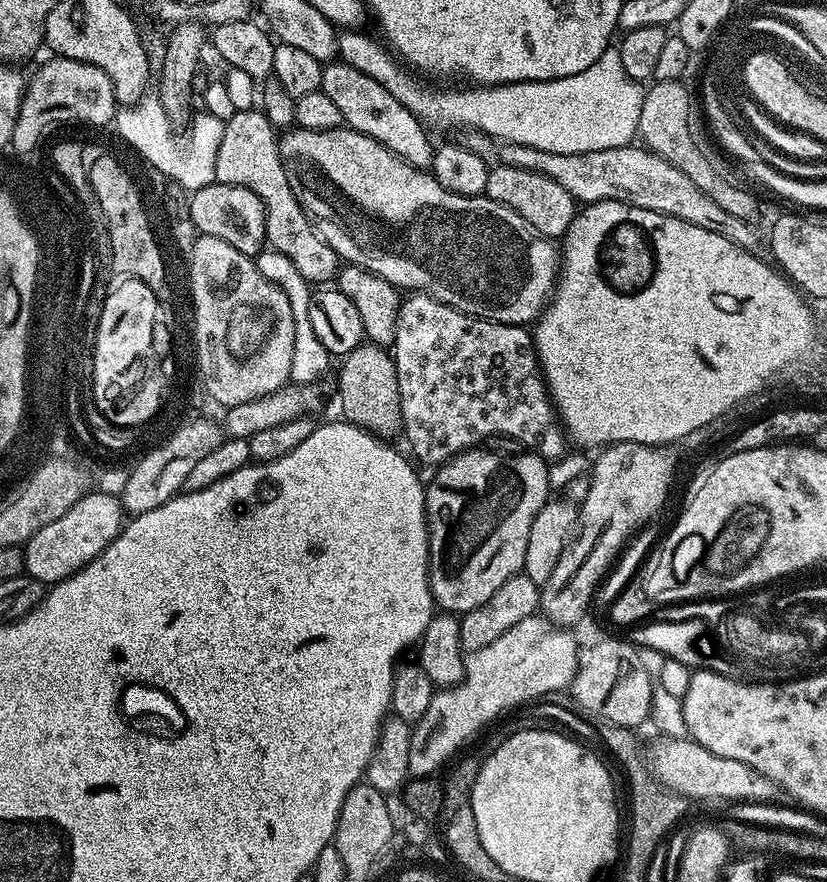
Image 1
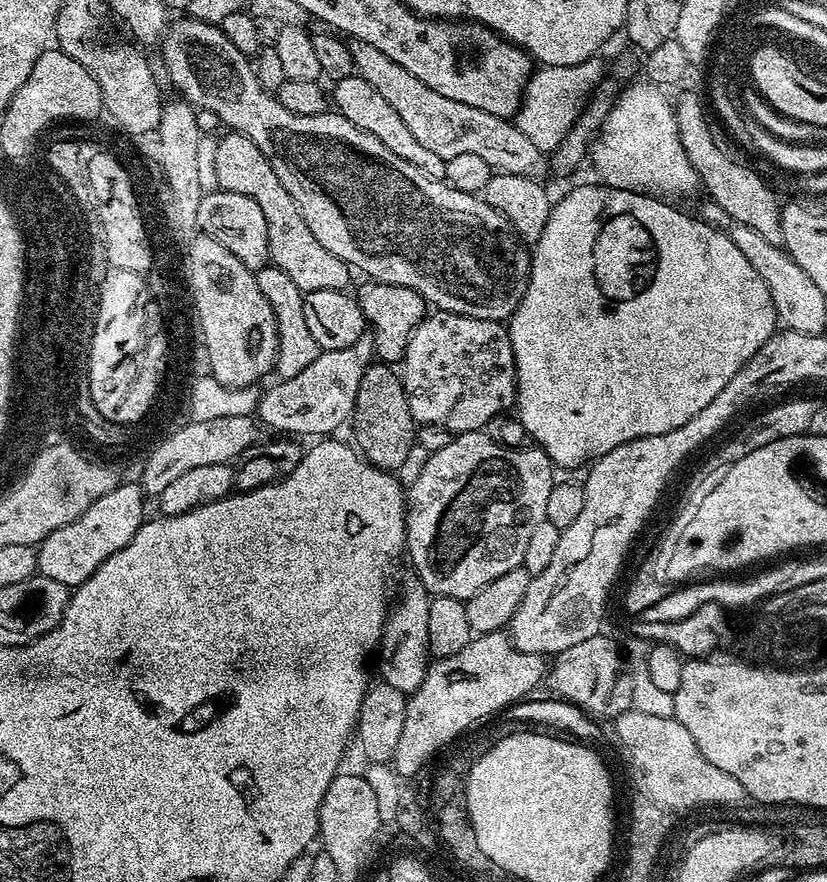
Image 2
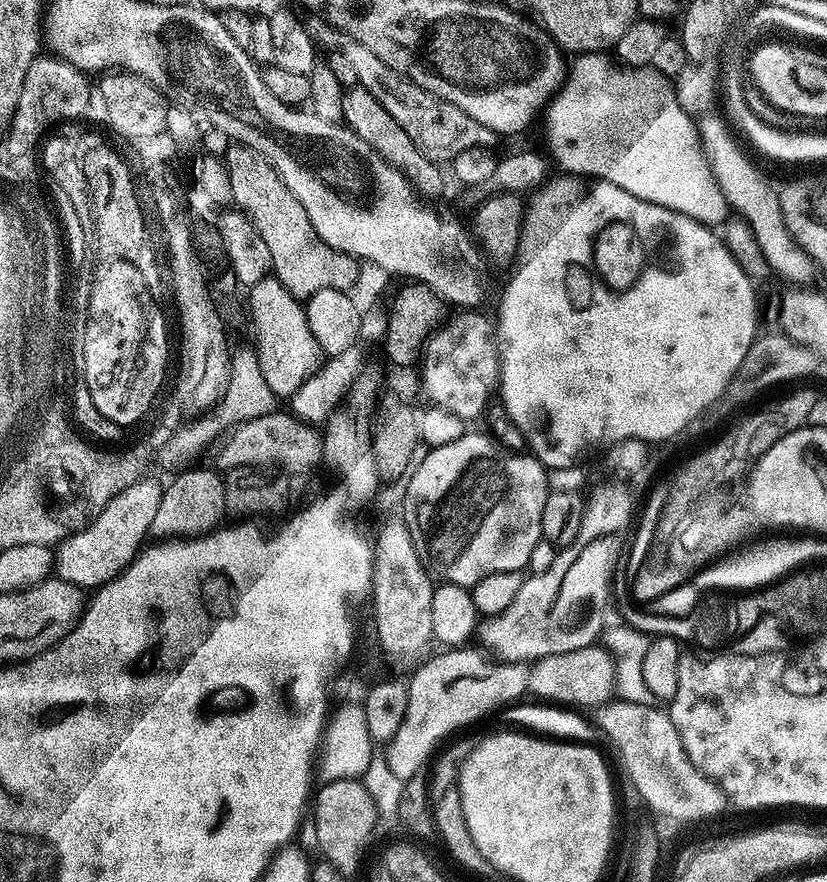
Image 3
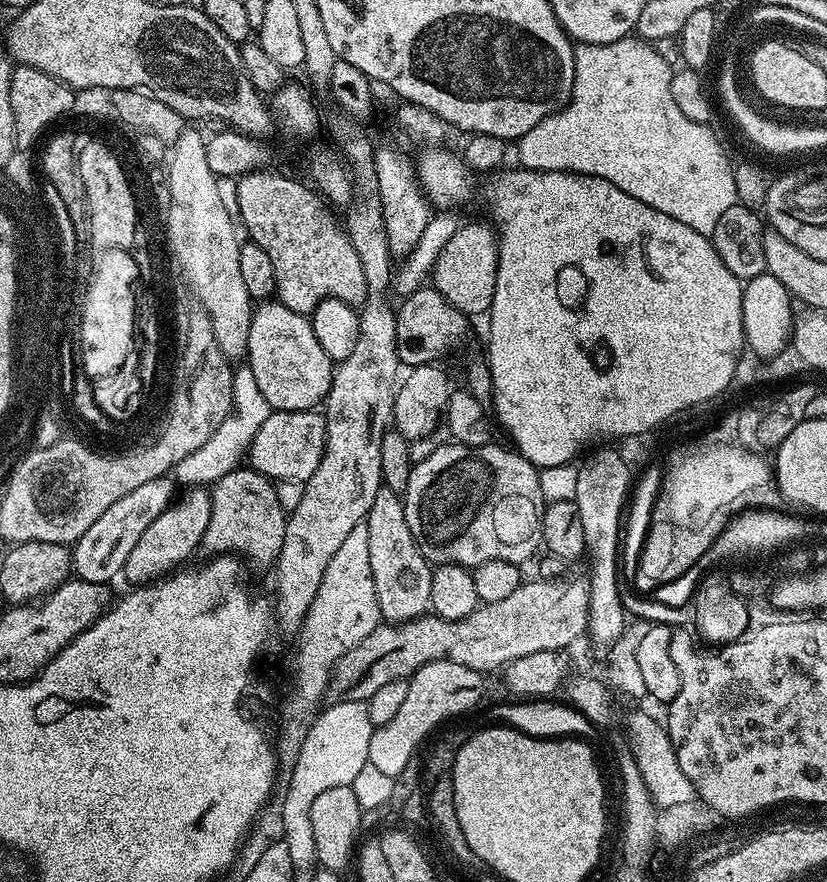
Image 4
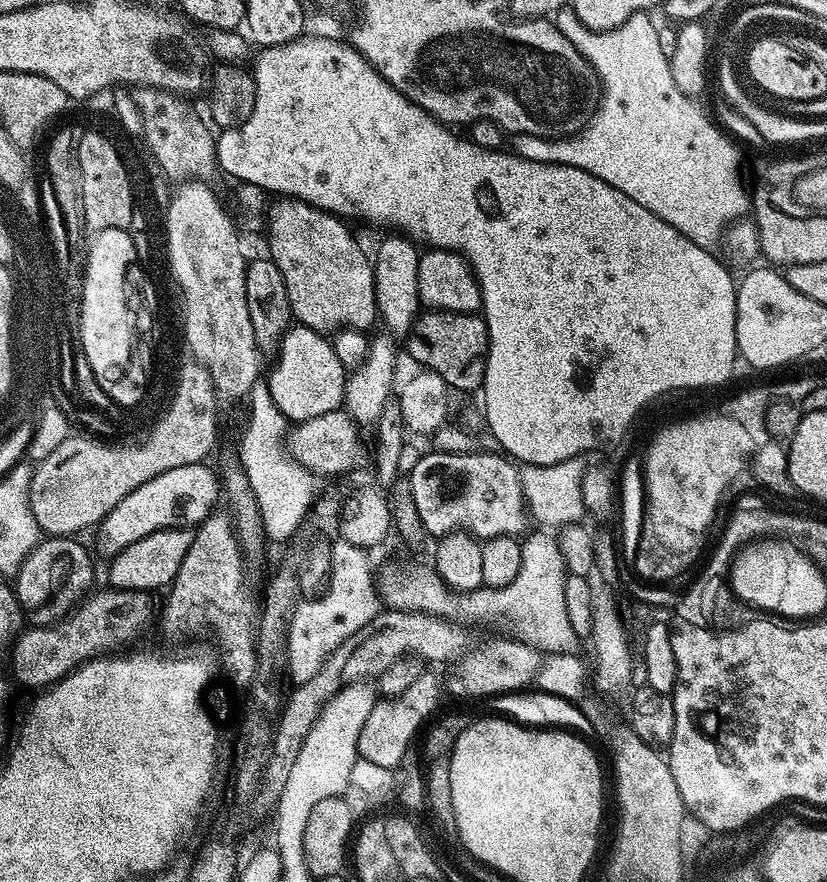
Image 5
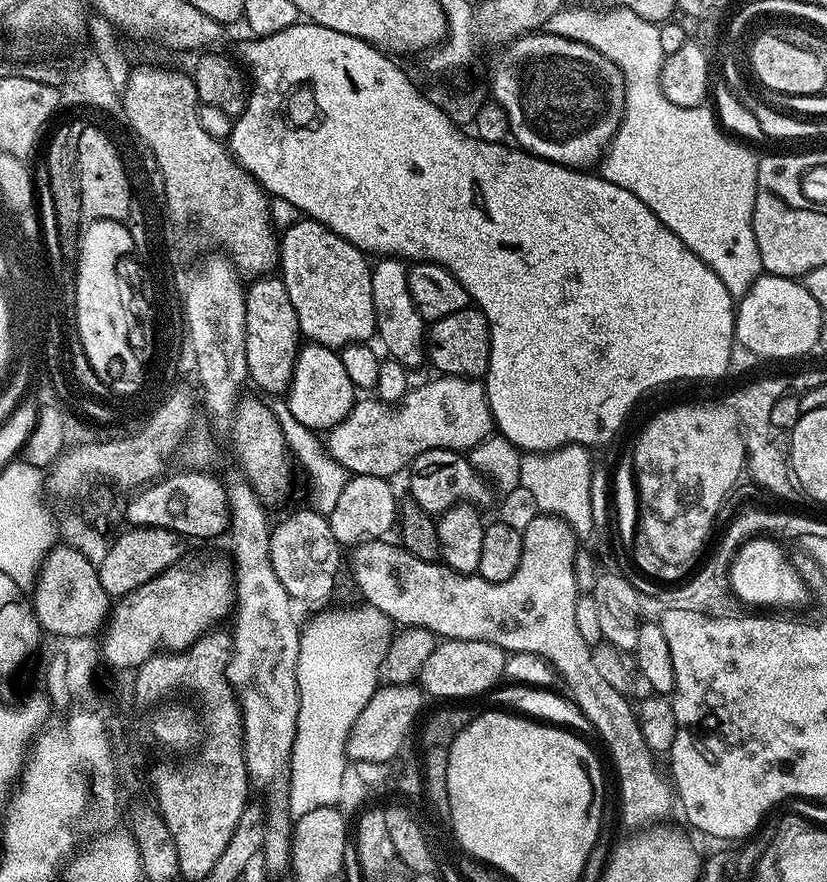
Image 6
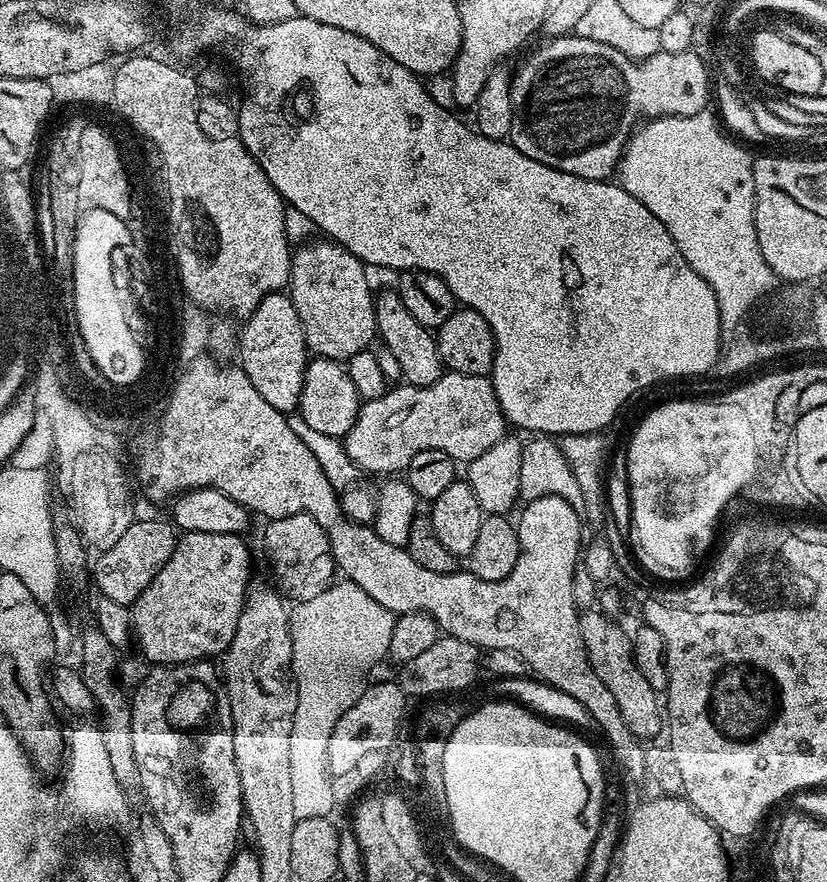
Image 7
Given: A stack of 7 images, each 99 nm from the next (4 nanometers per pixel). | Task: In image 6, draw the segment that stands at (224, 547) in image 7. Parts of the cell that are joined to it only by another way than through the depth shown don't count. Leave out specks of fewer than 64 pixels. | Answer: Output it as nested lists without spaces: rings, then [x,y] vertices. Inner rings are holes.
[[[227,563],[225,564],[204,564],[201,568],[173,566],[158,574],[158,578],[150,578],[150,582],[138,586],[138,590],[130,590],[130,594],[119,597],[107,613],[106,623],[102,628],[104,637],[100,636],[98,640],[99,655],[103,663],[113,664],[116,668],[135,670],[161,650],[182,652],[199,636],[215,629],[219,625],[216,623],[234,606],[234,572]]]

